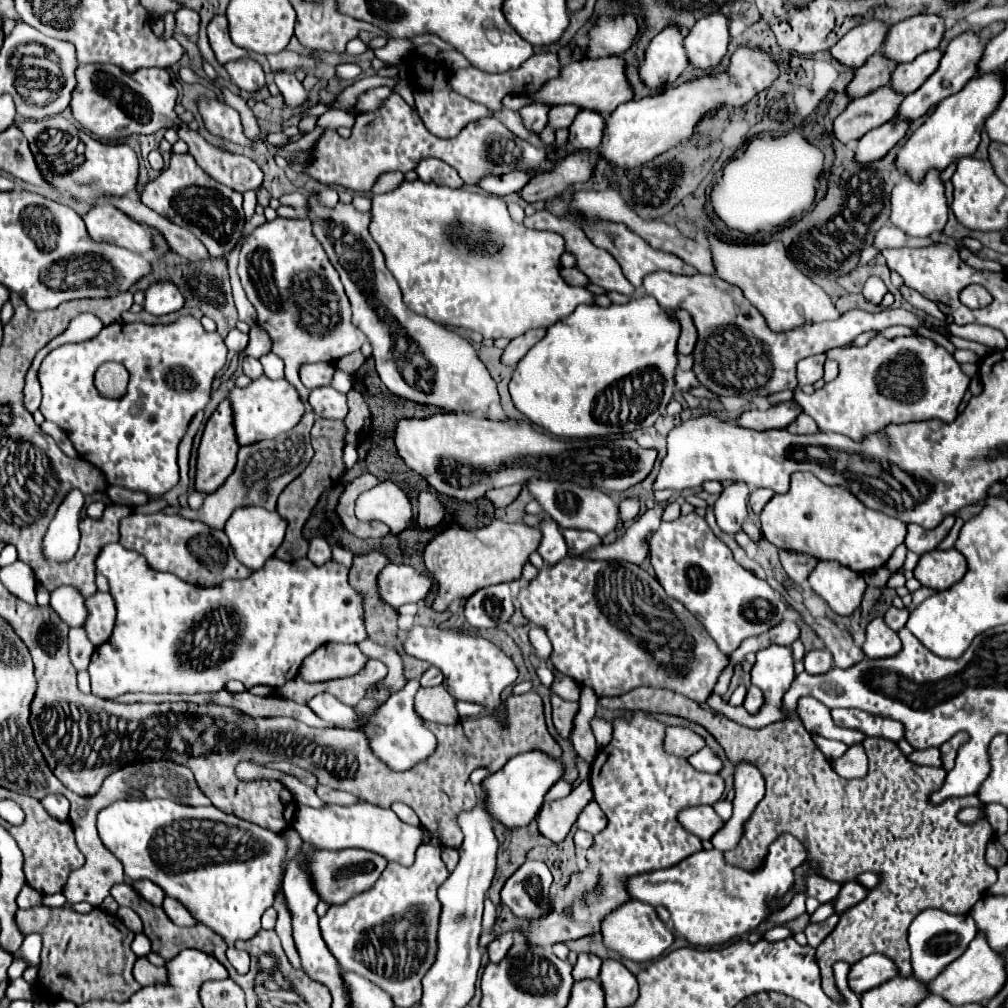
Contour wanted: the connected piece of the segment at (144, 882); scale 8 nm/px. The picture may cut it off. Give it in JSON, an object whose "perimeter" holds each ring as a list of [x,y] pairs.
{"perimeter":[[[140,879],[140,881],[126,881],[142,899],[150,901],[152,905],[162,905],[162,889],[158,889],[158,885],[154,885],[152,881],[148,879]]]}

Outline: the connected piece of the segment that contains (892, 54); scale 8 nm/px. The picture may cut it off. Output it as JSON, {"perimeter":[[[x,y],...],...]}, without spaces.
{"perimeter":[[[914,15],[892,25],[882,43],[882,55],[894,63],[914,61],[920,53],[936,49],[944,33],[944,21],[934,15]]]}

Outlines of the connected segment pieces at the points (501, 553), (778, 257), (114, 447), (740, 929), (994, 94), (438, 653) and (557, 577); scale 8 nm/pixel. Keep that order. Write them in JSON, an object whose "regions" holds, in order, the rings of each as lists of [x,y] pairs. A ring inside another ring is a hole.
{"regions":[[[[494,519],[488,527],[466,531],[458,525],[436,535],[424,549],[424,565],[438,583],[432,609],[442,613],[456,599],[468,599],[482,587],[516,581],[522,573],[528,555],[538,549],[538,529],[524,523],[504,523]]],[[[708,237],[708,241],[712,245],[714,263],[718,269],[716,275],[726,283],[740,287],[744,297],[762,313],[772,331],[784,333],[806,323],[820,323],[840,317],[840,311],[834,307],[830,295],[794,267],[780,241],[770,241],[762,247],[728,245],[716,237]]],[[[180,317],[170,325],[146,325],[146,323],[112,323],[104,327],[96,337],[62,345],[54,349],[40,365],[38,379],[42,385],[40,411],[44,419],[66,429],[78,455],[96,465],[110,485],[120,485],[134,491],[146,491],[148,495],[162,495],[179,481],[178,446],[194,413],[202,411],[210,401],[212,379],[226,363],[224,339],[214,331],[208,333],[194,317]],[[106,363],[122,363],[130,373],[128,393],[118,401],[102,399],[94,387],[96,369]]],[[[782,835],[770,845],[768,857],[756,873],[726,865],[722,853],[716,849],[702,849],[670,869],[628,877],[626,891],[632,899],[652,907],[666,907],[674,921],[674,929],[682,933],[694,947],[714,947],[732,937],[740,937],[766,921],[770,915],[766,901],[790,889],[794,883],[792,871],[802,865],[802,859],[806,859],[806,851],[792,835]]],[[[992,73],[990,77],[974,77],[970,79],[962,91],[946,97],[936,105],[932,115],[906,139],[904,147],[898,151],[894,169],[900,175],[906,175],[914,183],[922,183],[930,169],[944,171],[948,165],[962,157],[974,155],[980,143],[980,131],[984,127],[984,119],[998,107],[1002,99],[1002,77],[1000,73]]],[[[412,627],[406,631],[404,651],[410,657],[428,661],[444,673],[446,691],[458,701],[480,703],[490,715],[504,711],[502,691],[512,685],[518,677],[518,671],[508,655],[504,655],[494,643],[476,635],[460,635],[452,629],[434,629],[434,627]]],[[[564,557],[560,563],[544,565],[538,575],[518,593],[522,615],[528,623],[542,627],[554,647],[552,665],[578,685],[592,687],[596,697],[616,697],[640,685],[664,685],[684,697],[704,703],[728,657],[718,649],[704,625],[688,613],[678,601],[664,595],[666,591],[634,563],[626,561],[590,561],[580,557]]]]}

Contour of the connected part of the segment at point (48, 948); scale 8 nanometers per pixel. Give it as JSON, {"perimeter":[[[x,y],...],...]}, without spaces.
{"perimeter":[[[30,907],[16,913],[16,925],[26,937],[38,933],[42,937],[42,965],[38,969],[36,997],[64,999],[82,1005],[90,999],[106,999],[126,1003],[140,985],[132,977],[136,955],[130,949],[134,933],[116,917],[102,909],[76,913],[72,907]]]}

